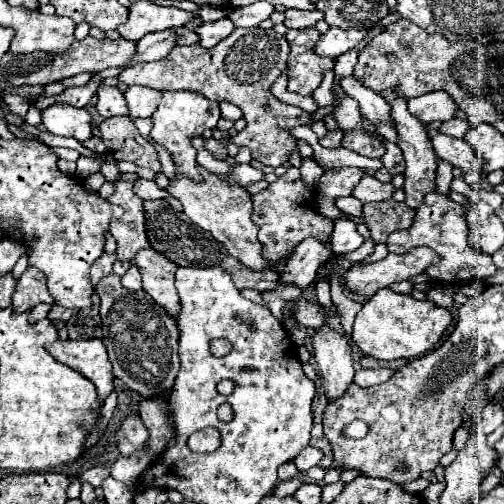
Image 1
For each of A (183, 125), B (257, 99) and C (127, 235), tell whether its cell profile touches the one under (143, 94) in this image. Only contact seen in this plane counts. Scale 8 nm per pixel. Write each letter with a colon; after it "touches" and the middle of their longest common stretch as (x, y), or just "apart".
A: touches (157, 104)
B: touches (146, 87)
C: apart

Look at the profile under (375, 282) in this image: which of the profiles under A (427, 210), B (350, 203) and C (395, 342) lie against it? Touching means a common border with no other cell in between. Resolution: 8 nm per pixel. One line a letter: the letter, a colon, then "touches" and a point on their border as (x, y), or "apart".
A: touches (421, 246)
B: apart
C: touches (374, 293)

